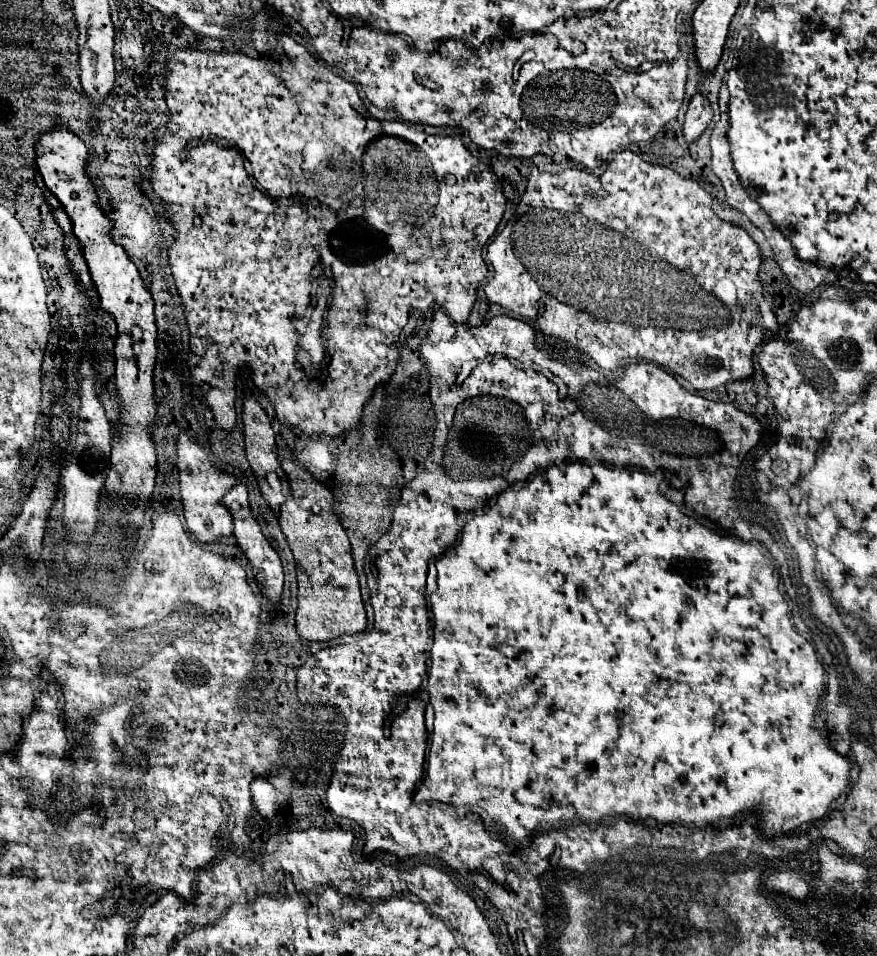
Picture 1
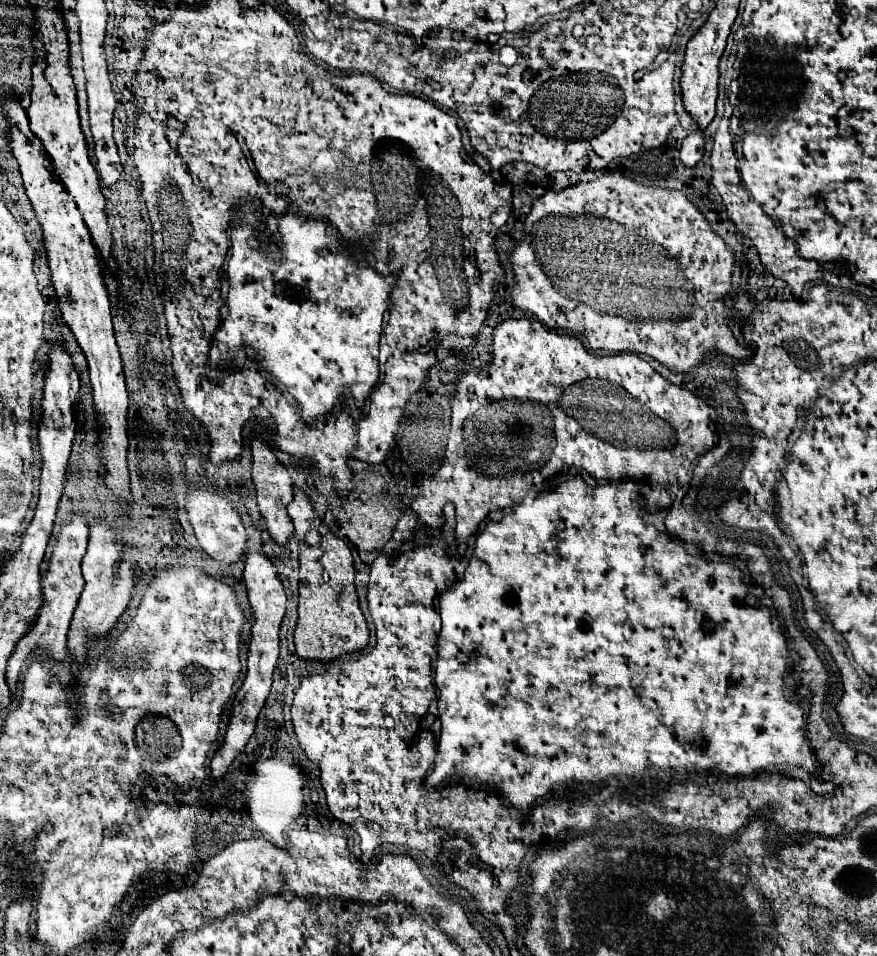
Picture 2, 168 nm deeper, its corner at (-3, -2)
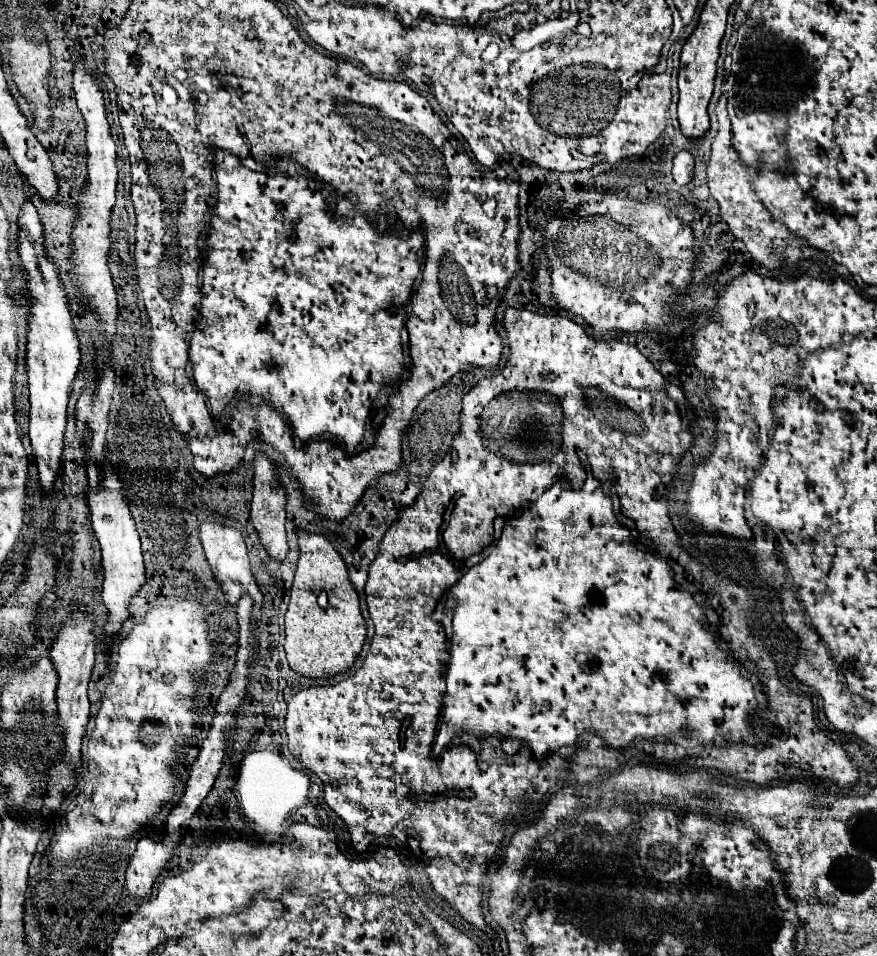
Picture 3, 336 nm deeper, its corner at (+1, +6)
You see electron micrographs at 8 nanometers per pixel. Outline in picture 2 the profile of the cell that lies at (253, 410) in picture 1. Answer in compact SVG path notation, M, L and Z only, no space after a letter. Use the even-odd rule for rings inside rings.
M252 440L252 480L256 486L256 500L258 500L260 514L266 522L266 528L268 528L270 536L274 538L274 542L284 546L294 532L292 522L286 514L286 506L292 502L292 494L294 494L292 492L292 480L290 480L286 468L276 460L272 448L262 440Z

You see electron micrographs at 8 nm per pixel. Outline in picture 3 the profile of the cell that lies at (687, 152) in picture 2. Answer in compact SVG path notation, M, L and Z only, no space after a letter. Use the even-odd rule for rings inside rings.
M680 150L674 156L674 180L676 184L686 184L692 178L692 170L694 170L694 156L688 150Z

